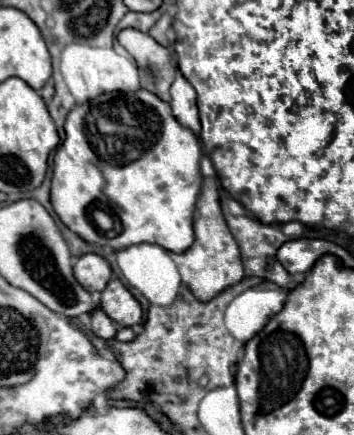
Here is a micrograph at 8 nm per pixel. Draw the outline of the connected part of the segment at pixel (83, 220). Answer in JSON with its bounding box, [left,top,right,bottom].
[51,90,203,254]

